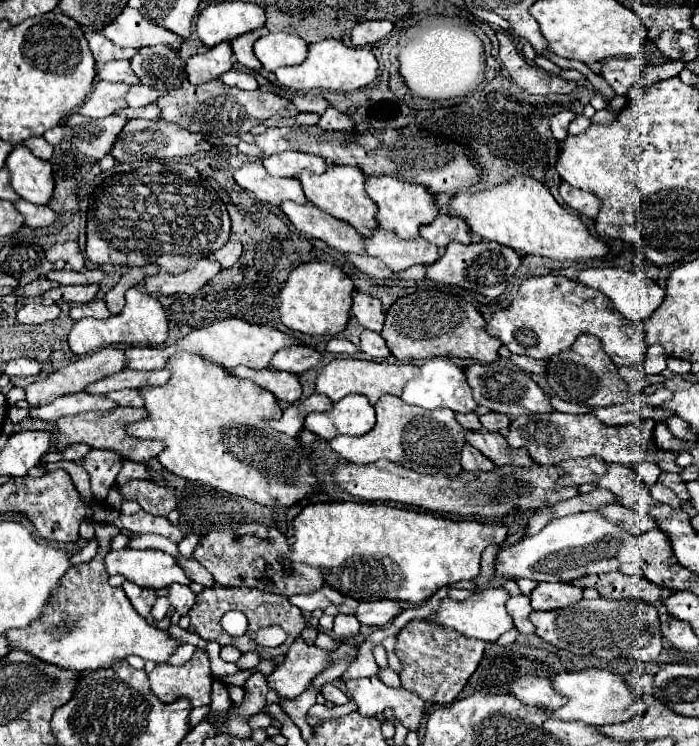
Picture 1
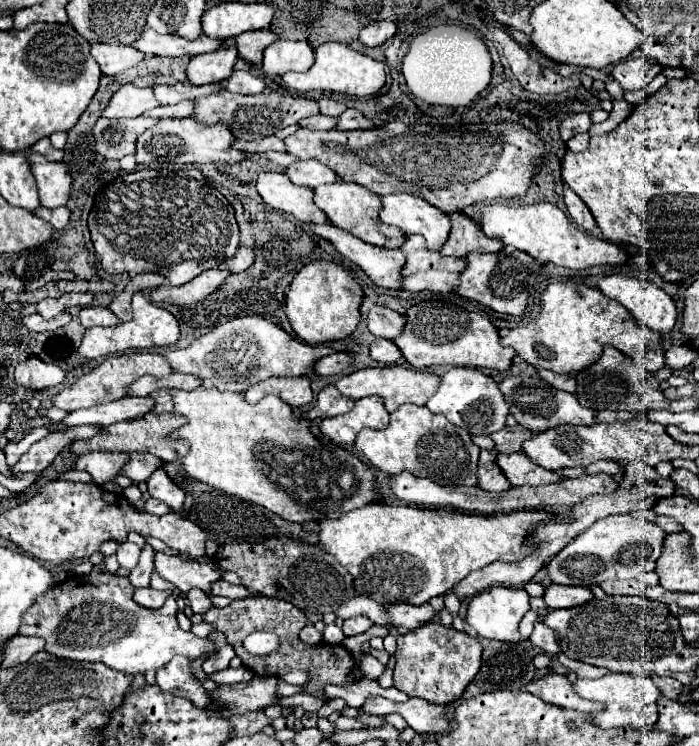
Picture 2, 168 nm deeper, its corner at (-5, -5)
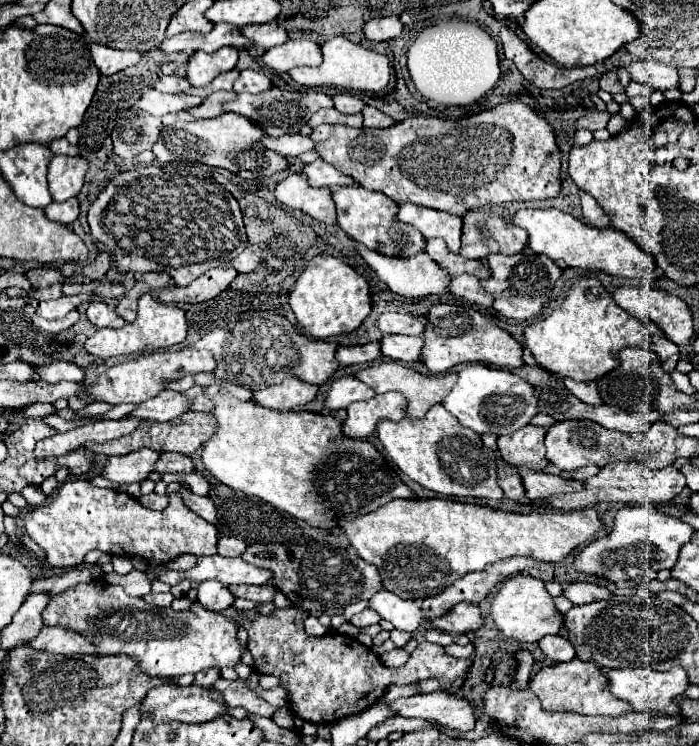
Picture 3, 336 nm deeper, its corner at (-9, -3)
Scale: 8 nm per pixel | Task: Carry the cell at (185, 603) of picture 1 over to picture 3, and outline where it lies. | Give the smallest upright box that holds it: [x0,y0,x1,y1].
[197,581,233,611]

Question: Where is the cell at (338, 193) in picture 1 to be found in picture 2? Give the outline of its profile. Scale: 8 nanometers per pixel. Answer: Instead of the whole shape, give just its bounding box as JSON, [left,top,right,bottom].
[315,181,405,249]

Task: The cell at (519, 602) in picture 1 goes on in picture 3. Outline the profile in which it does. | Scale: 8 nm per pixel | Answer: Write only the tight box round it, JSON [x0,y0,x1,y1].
[539,635,575,663]

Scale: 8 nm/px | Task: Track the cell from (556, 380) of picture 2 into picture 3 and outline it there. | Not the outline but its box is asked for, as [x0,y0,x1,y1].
[563,379,601,405]

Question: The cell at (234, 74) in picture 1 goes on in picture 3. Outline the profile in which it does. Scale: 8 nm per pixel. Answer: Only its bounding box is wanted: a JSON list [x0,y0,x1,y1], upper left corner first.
[233,69,271,93]

